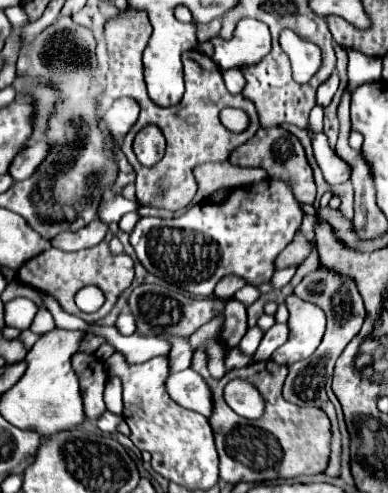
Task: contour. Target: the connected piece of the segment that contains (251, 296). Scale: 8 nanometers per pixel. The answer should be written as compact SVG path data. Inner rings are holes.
M245 285L243 289L239 289L237 293L235 293L235 297L233 299L237 299L237 301L241 301L241 303L245 303L247 307L251 305L251 303L255 303L257 299L261 297L261 291L257 289L257 287L251 287L251 285Z

